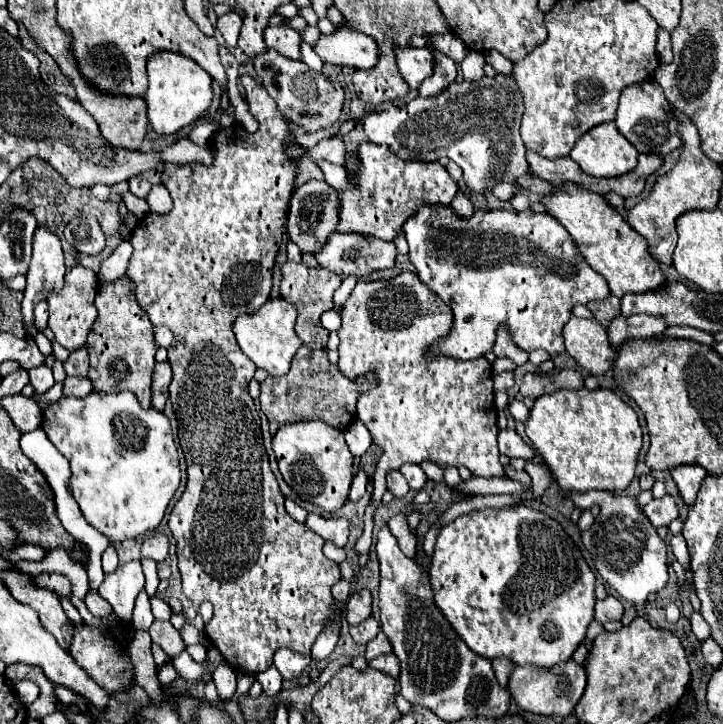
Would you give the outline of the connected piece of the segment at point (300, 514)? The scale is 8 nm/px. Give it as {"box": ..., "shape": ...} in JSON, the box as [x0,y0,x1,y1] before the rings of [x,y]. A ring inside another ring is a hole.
{"box":[285,500,307,522],"shape":[[[285,500],[285,508],[287,508],[287,512],[289,512],[289,516],[293,516],[297,522],[305,522],[305,518],[307,518],[307,510],[305,508],[301,508],[301,506],[297,506],[293,500]]]}

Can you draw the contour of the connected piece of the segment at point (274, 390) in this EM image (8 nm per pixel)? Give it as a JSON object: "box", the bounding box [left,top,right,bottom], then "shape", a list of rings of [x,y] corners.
{"box":[261,346,377,434],"shape":[[[301,346],[295,354],[295,366],[289,374],[281,378],[267,376],[261,382],[261,410],[265,412],[269,420],[271,434],[277,432],[281,424],[287,422],[301,422],[301,420],[323,420],[325,424],[345,430],[355,420],[355,402],[361,392],[367,392],[373,384],[377,384],[377,378],[373,374],[359,378],[357,382],[351,382],[345,378],[337,366],[333,366],[327,360],[327,350],[311,350],[307,346]]]}

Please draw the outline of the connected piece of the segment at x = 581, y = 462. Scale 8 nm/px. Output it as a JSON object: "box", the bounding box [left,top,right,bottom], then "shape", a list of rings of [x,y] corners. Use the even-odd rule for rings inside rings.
{"box":[525,390,641,492],"shape":[[[557,390],[539,396],[525,422],[525,432],[563,490],[623,492],[633,476],[641,450],[637,414],[611,390]]]}

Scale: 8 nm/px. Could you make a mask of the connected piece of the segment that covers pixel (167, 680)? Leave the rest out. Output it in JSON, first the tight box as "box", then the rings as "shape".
{"box":[157,664,177,684],"shape":[[[165,664],[165,666],[159,666],[157,670],[157,678],[159,678],[159,684],[171,684],[175,678],[177,678],[177,670],[173,664]]]}

